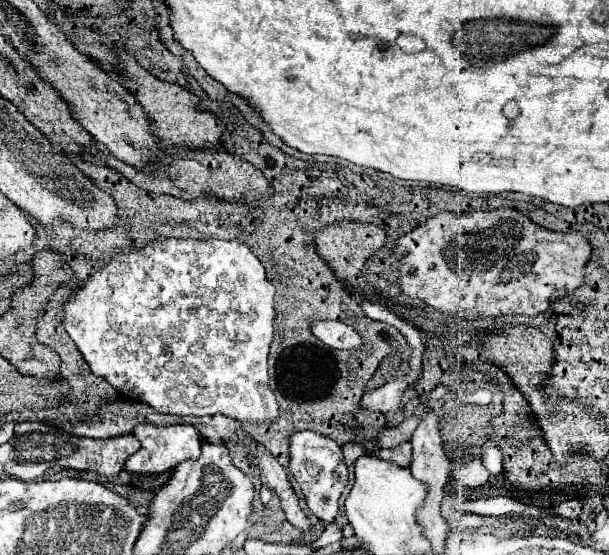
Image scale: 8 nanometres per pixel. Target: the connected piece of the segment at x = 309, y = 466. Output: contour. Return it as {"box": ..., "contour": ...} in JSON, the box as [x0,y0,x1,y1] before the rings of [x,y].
{"box":[290,431,348,523],"contour":[[[300,431],[290,437],[290,471],[300,483],[310,511],[324,523],[332,523],[338,513],[338,501],[348,485],[348,469],[342,459],[342,447],[316,431]]]}

